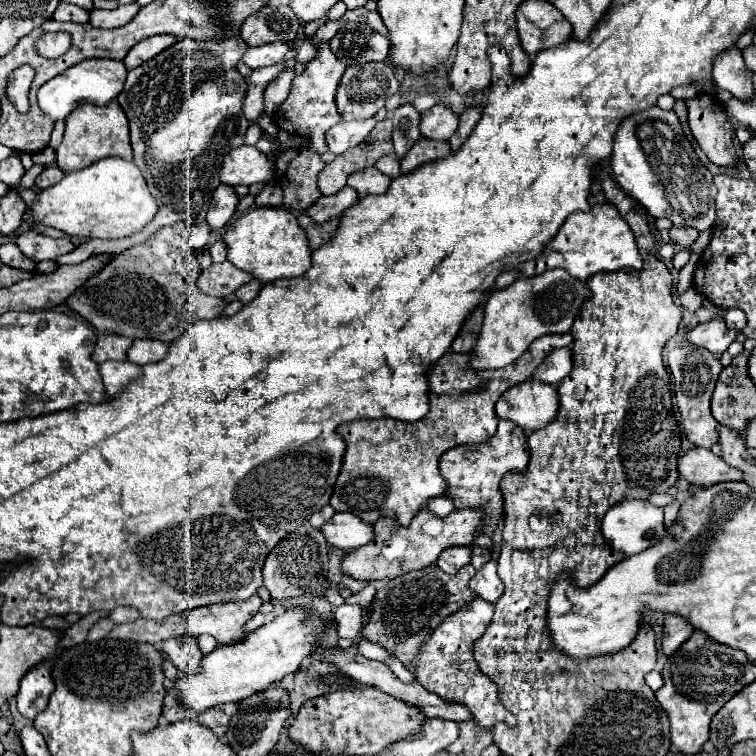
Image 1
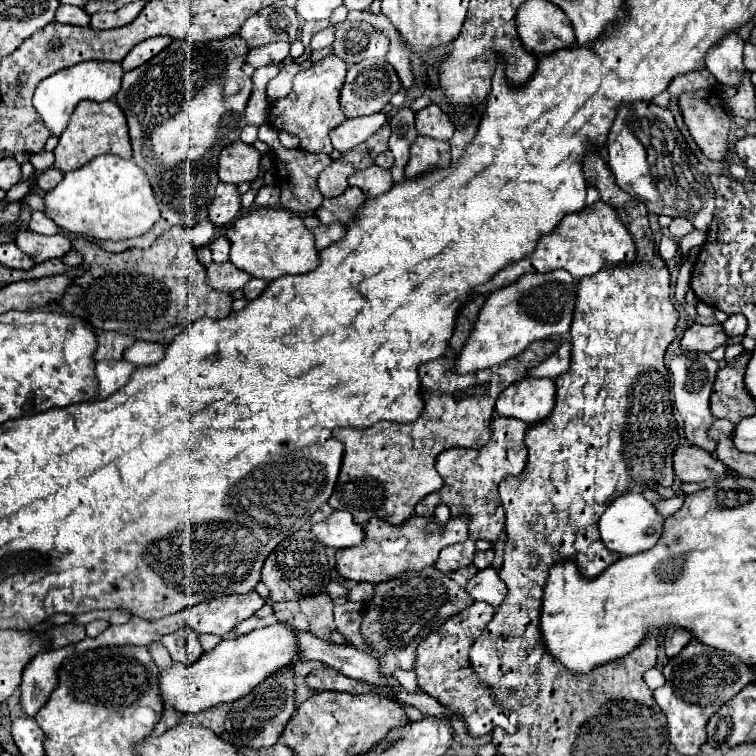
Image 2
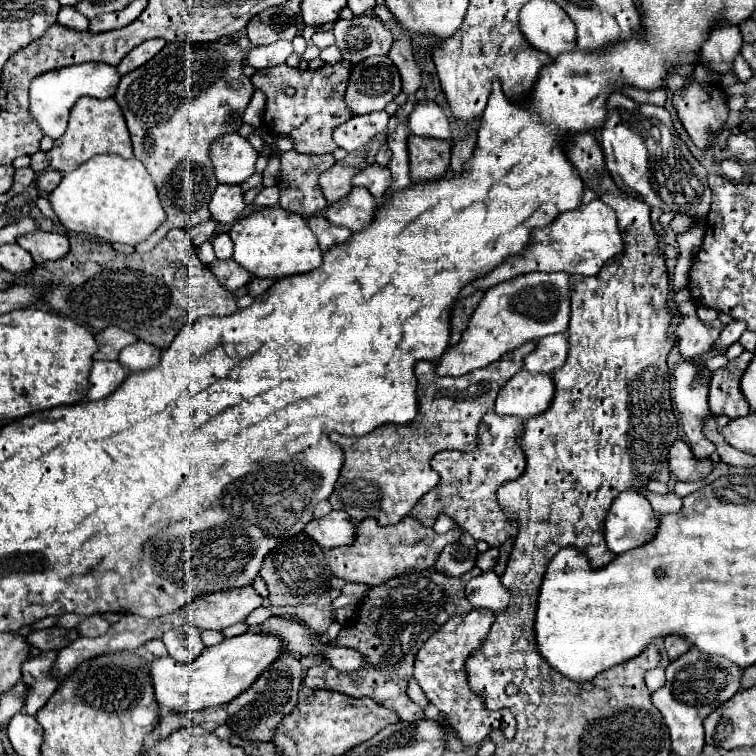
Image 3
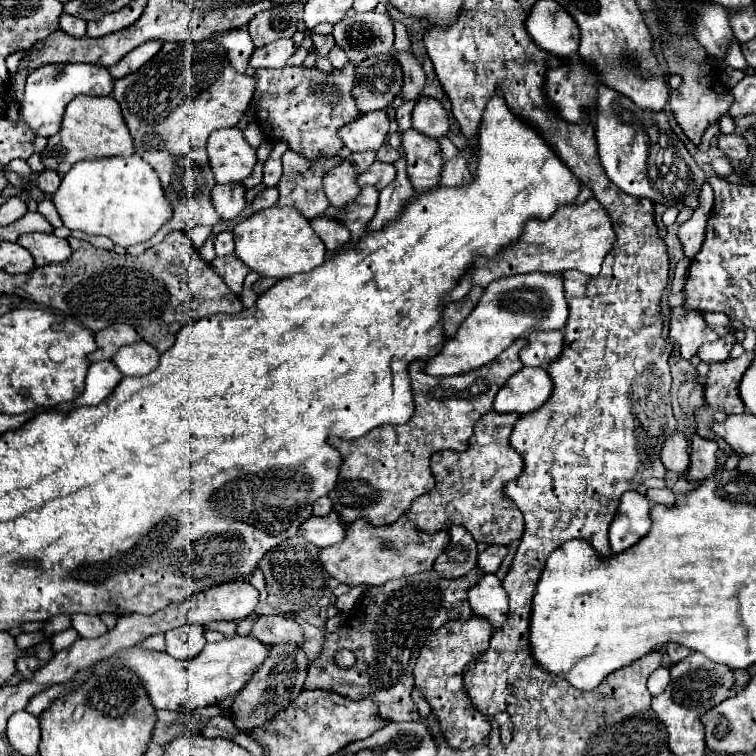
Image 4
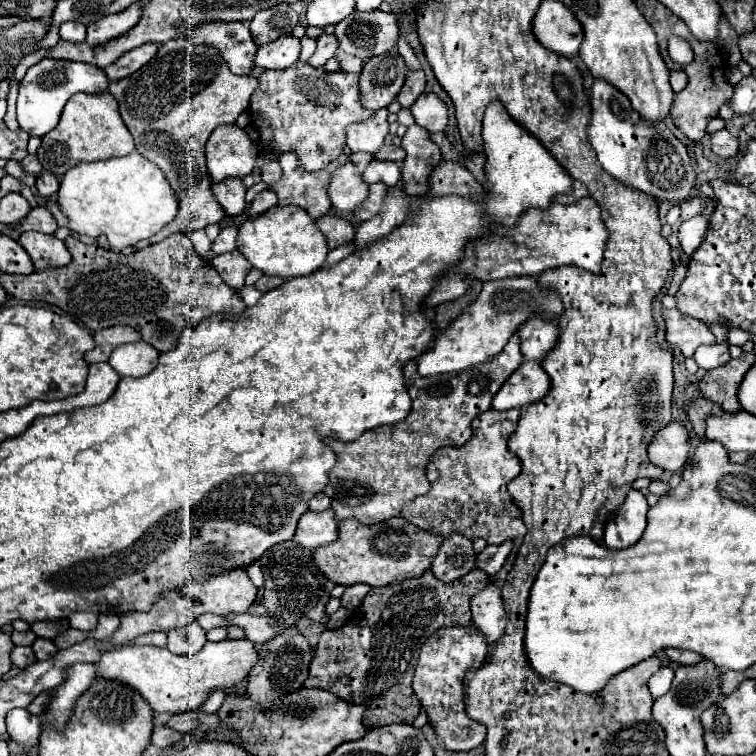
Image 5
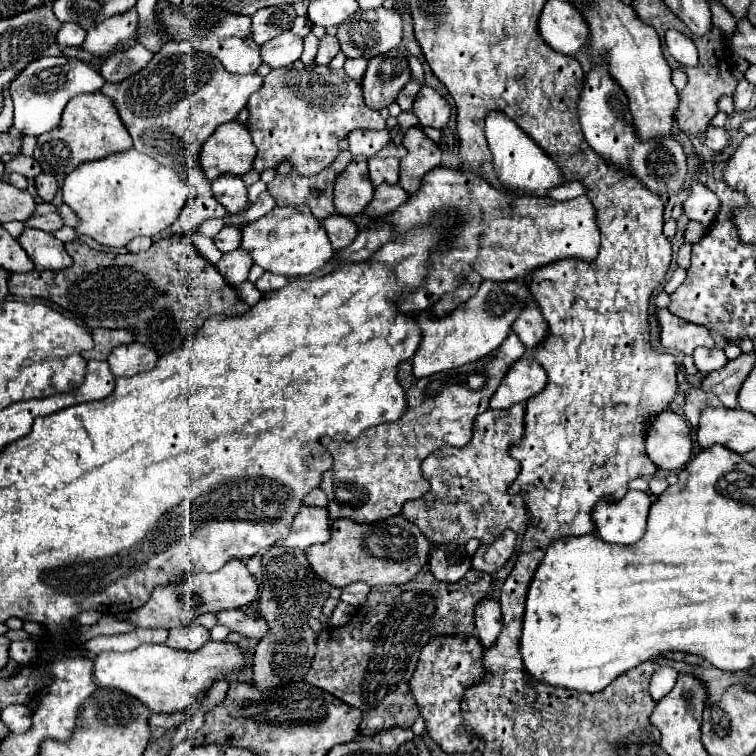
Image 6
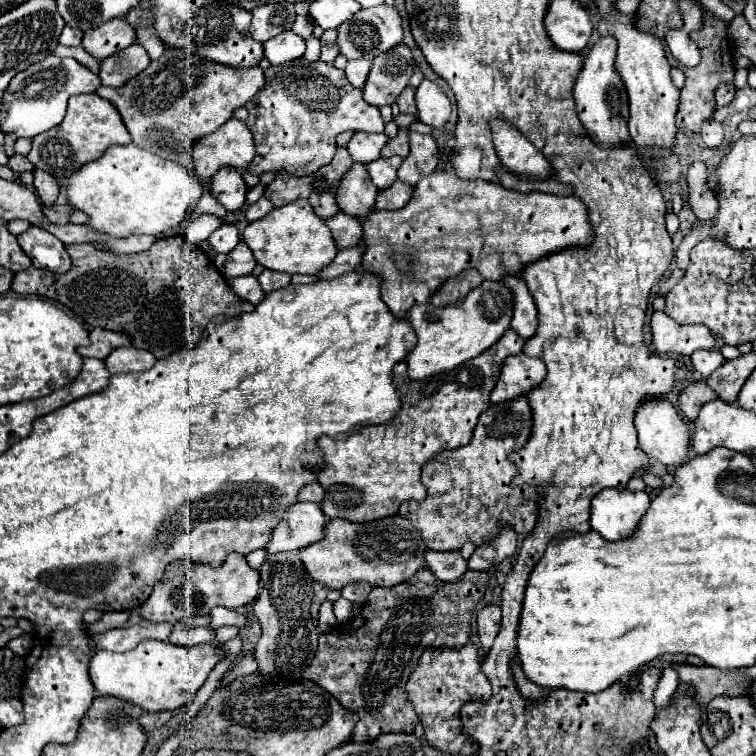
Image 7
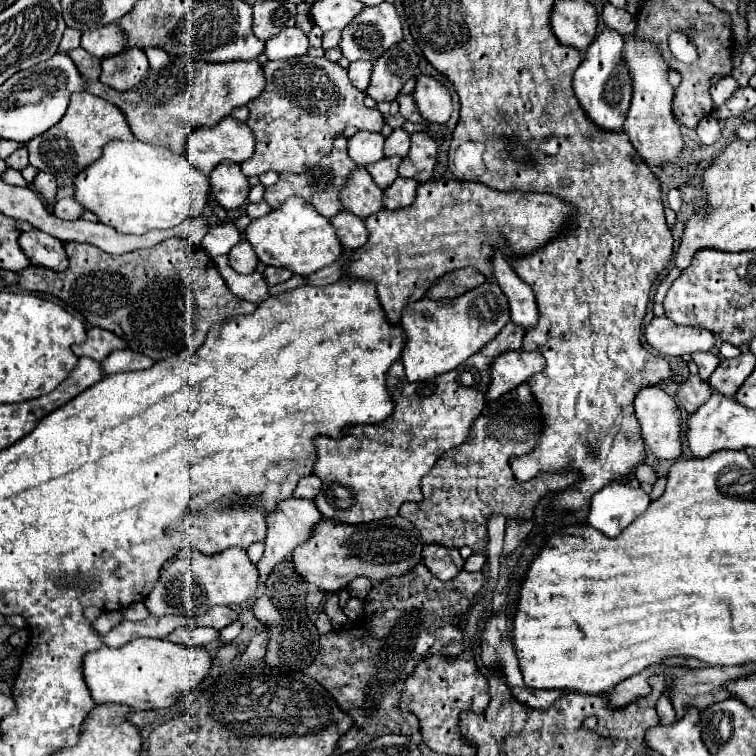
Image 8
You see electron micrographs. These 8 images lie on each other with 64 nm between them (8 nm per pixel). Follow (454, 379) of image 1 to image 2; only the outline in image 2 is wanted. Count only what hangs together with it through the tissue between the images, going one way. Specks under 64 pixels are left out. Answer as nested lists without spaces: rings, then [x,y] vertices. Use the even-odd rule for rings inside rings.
[[[536,340],[518,360],[510,360],[502,368],[486,368],[486,372],[476,372],[474,376],[452,372],[452,356],[422,364],[418,372],[424,376],[426,408],[416,422],[376,422],[370,428],[346,426],[334,430],[334,438],[344,444],[344,460],[328,504],[334,510],[348,510],[358,524],[366,524],[370,518],[382,518],[390,524],[406,522],[414,514],[414,506],[444,484],[434,468],[436,456],[458,446],[480,448],[486,444],[496,398],[510,384],[522,380],[528,374],[528,366],[532,368],[546,360],[554,348],[558,348],[556,340]]]

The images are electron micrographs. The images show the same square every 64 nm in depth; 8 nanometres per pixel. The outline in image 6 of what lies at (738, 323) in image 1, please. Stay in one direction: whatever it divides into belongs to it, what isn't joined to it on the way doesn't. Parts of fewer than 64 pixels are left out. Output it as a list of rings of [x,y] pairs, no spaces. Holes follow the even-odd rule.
[[[702,346],[702,348],[694,350],[694,362],[696,362],[696,368],[706,374],[710,370],[722,368],[728,362],[728,358],[722,348],[704,348]]]

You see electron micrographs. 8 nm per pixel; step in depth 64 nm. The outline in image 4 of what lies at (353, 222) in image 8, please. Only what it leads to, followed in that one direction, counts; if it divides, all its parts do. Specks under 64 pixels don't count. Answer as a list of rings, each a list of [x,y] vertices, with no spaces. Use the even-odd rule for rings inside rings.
[[[318,216],[318,218],[310,220],[310,224],[312,224],[312,230],[324,242],[328,252],[334,252],[336,248],[340,248],[340,246],[350,242],[350,230],[346,226],[342,226],[342,224],[338,224],[330,216]]]

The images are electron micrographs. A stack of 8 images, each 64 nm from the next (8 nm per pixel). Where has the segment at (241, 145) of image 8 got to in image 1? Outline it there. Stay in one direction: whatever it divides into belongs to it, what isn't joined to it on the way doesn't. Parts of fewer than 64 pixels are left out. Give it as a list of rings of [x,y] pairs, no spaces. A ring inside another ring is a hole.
[[[256,146],[236,148],[226,156],[220,172],[222,184],[250,186],[256,182],[268,182],[274,176],[274,164]]]

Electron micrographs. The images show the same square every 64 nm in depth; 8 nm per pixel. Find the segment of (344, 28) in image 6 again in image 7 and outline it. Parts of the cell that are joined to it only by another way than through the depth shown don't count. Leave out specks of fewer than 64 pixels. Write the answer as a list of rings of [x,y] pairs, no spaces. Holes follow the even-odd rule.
[[[374,6],[368,10],[360,10],[356,12],[350,20],[346,20],[340,28],[338,28],[338,46],[340,52],[348,58],[366,58],[366,60],[374,60],[374,56],[398,46],[402,42],[402,20],[400,14],[394,6]]]

